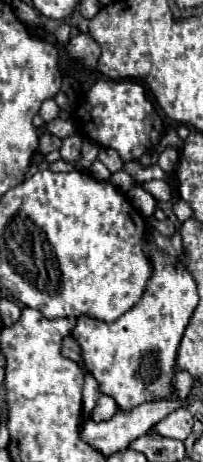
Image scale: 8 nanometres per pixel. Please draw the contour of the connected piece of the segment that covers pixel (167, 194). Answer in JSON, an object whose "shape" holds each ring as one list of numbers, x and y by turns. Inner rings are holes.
{"shape":[[148,181,144,183,144,189,156,199,156,201,170,201,172,199,172,189,168,185,168,181]]}

